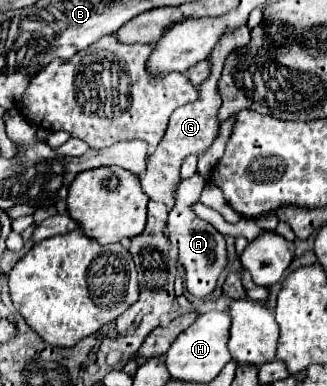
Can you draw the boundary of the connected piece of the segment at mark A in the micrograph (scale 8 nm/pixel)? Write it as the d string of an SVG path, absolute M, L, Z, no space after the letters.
M178 185L176 191L176 205L172 207L166 223L166 237L172 247L178 249L178 263L186 271L186 289L194 297L206 297L212 295L216 289L216 283L220 279L220 271L226 269L228 255L226 255L226 239L220 231L214 229L212 223L200 219L192 207L200 201L204 185Z

